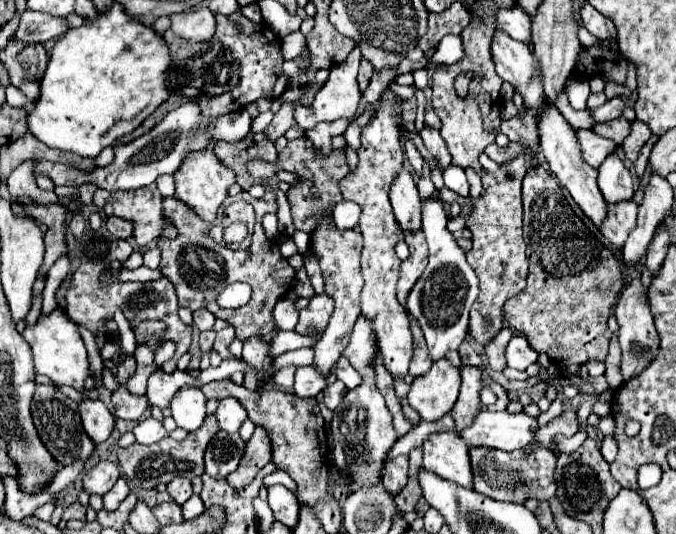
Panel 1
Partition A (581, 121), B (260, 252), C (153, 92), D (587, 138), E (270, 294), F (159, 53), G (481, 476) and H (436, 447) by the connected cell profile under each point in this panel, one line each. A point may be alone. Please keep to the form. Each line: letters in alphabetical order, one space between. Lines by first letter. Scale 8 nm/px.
A
B E
C F
D
G
H

